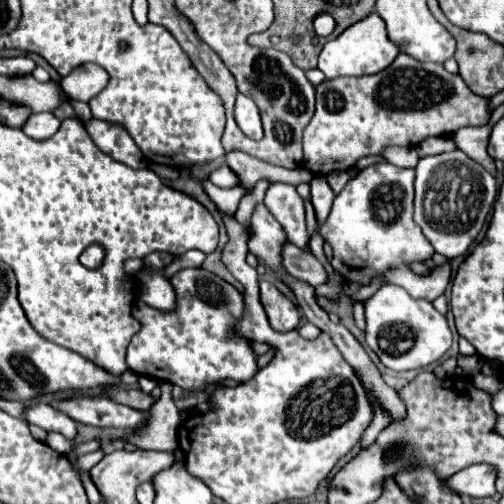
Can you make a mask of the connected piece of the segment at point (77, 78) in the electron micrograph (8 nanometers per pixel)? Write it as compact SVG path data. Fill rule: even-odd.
M82 64L74 68L64 80L62 90L68 98L88 102L108 84L108 74L96 64Z

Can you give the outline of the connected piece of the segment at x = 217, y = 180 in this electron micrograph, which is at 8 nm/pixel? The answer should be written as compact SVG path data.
M222 166L210 174L210 182L220 188L234 188L234 186L238 186L238 180L240 180L240 176L228 166Z

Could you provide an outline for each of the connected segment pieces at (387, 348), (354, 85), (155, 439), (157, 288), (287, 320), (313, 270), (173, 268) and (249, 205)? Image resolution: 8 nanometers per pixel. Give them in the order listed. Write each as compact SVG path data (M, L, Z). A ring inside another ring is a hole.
M384 284L372 298L364 302L366 308L366 344L376 352L380 362L390 370L424 368L444 356L452 346L452 332L444 314L432 302L416 300L406 290L394 284Z
M398 54L390 68L358 78L324 80L316 86L316 112L304 128L304 166L316 174L326 176L334 170L348 170L358 158L378 154L384 146L418 146L432 136L448 136L464 126L484 126L490 120L490 100L480 98L468 90L460 74L450 74L442 64L418 62L408 54Z
M158 382L160 384L160 400L150 410L150 422L148 426L132 436L132 444L136 444L142 450L158 450L158 452L172 452L178 448L178 408L172 402L172 384Z
M154 252L144 258L146 272L138 274L140 282L140 300L160 312L176 310L176 294L172 284L162 276L162 268L168 264L168 254Z
M260 280L260 302L268 314L270 326L274 326L278 332L290 332L298 328L302 318L300 308L266 280Z
M286 246L284 250L284 268L300 280L306 280L314 288L326 282L326 270L324 266L316 260L312 254L310 246L306 248L296 248L296 246Z
M190 250L182 256L174 257L172 263L164 268L164 275L170 278L184 268L200 268L206 256L199 250Z
M268 179L258 181L252 193L245 195L241 199L238 205L238 210L235 214L235 218L238 222L246 226L250 224L250 219L254 208L257 204L263 202L266 190L269 185L270 182L268 182Z

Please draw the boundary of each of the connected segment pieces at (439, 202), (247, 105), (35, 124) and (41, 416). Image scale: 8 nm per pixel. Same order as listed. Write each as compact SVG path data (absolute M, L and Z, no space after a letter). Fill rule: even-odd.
M462 150L420 158L416 166L414 222L422 228L434 250L448 260L464 256L484 226L484 220L496 200L498 184L476 160Z
M238 94L236 98L236 108L234 108L234 118L238 128L252 140L260 140L262 134L262 122L258 114L258 106L244 94Z
M40 112L40 114L32 114L28 122L24 122L22 130L28 138L48 140L50 136L56 134L58 126L60 126L60 120L52 112Z
M30 404L26 408L26 420L30 424L36 424L44 430L52 430L52 432L60 432L62 436L66 436L68 440L74 440L78 434L78 424L68 418L64 412L48 406L48 404Z

